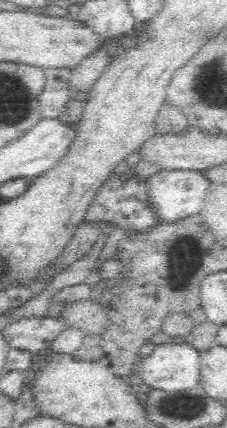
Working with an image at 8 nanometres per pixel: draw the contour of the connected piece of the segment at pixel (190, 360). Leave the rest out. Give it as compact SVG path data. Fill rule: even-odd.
M187 341L182 344L164 342L154 346L152 353L140 362L137 374L151 388L177 393L199 386L201 351Z

